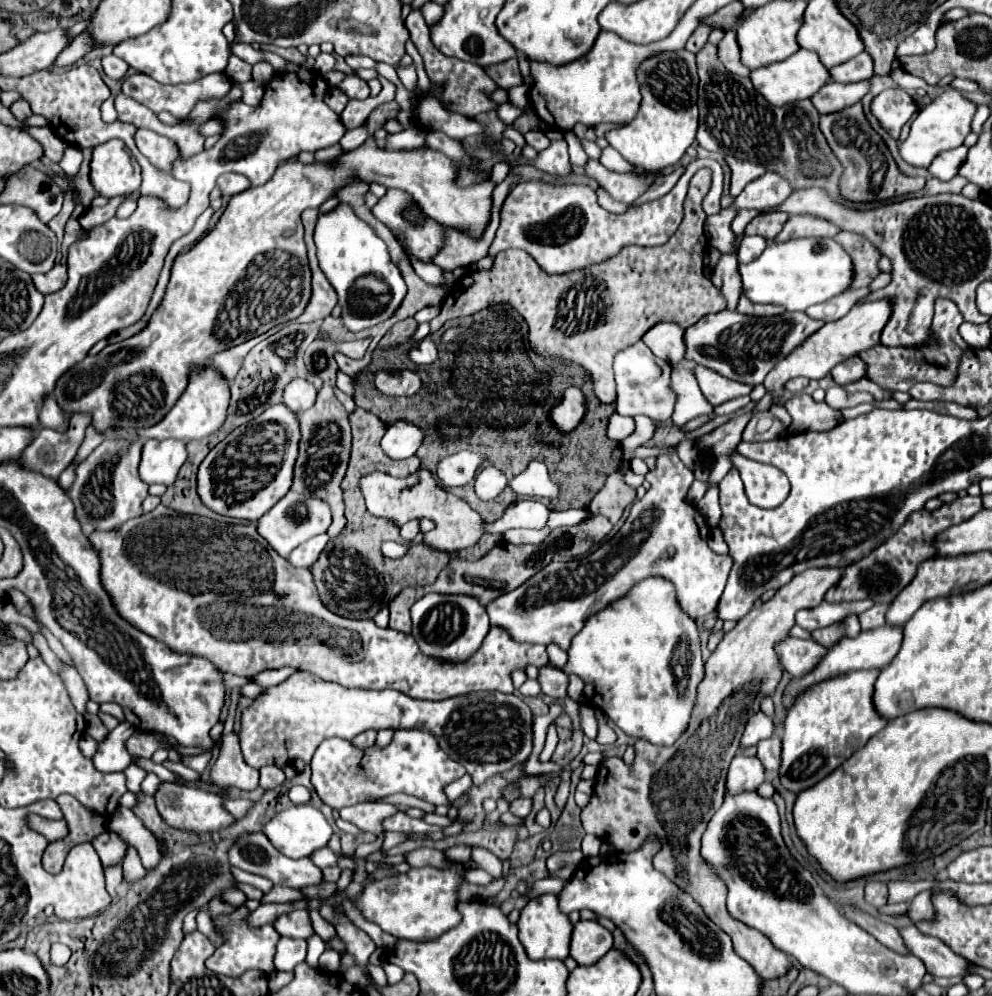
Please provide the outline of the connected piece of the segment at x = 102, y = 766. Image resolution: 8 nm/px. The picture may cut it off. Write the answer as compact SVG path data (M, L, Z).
M123 721L111 733L107 733L107 737L97 745L97 751L93 755L93 763L99 771L123 771L131 763L131 755L125 747L125 741L133 735L133 731L135 727Z

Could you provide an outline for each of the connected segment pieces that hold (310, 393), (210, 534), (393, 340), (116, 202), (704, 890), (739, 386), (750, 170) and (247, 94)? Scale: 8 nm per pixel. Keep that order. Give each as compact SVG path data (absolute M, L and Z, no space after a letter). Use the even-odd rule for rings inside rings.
M293 379L283 391L283 405L287 405L293 413L301 413L315 403L315 397L317 389L311 383L305 379Z
M157 505L153 511L127 521L115 531L95 531L87 539L99 553L103 589L111 597L115 611L127 623L147 633L149 637L165 643L175 653L203 657L217 665L217 669L241 677L251 677L263 669L295 667L301 671L309 671L325 681L341 683L343 687L397 689L415 699L439 701L457 695L467 695L471 691L513 693L511 673L515 669L527 669L527 665L543 667L549 661L543 645L519 645L511 641L511 637L507 637L507 633L503 633L503 629L499 627L491 627L481 649L463 665L443 665L441 661L423 657L411 635L399 633L389 627L379 629L373 621L367 619L357 621L331 613L319 601L319 593L315 583L311 581L309 571L291 569L291 565L287 565L287 561L279 557L263 541L263 537L259 537L255 523L227 525L199 515L181 515L173 509ZM241 591L261 591L263 595L249 595L247 599L235 601L235 597L245 597L245 593Z
M411 317L407 321L393 325L391 331L383 337L383 341L379 341L379 349L389 349L389 347L397 347L401 343L407 343L407 337L411 335L411 329L415 329L415 325L417 323Z
M125 196L111 198L103 207L91 206L83 215L78 218L79 223L85 230L91 230L93 227L107 222L115 216L117 208L125 200Z
M841 567L807 569L795 575L761 607L753 607L725 633L713 655L705 661L705 677L697 687L695 709L691 711L691 721L683 735L673 745L637 741L633 765L627 765L621 757L605 757L595 777L593 797L581 811L585 833L597 835L601 841L625 853L635 851L645 835L655 831L663 841L663 849L653 861L655 869L695 897L707 917L733 939L735 953L751 963L763 979L785 975L789 959L783 951L777 951L763 933L729 915L725 907L727 885L701 857L701 835L723 801L727 767L739 749L745 721L751 713L759 711L761 697L771 695L781 679L783 669L773 651L775 641L787 637L789 629L795 625L795 613L819 605L825 593L839 583L841 575Z
M695 367L695 379L701 387L701 393L705 395L705 399L715 407L715 405L721 405L725 401L731 401L731 399L737 399L741 395L749 395L751 393L751 387L749 385L743 385L743 383L735 383L735 381L729 381L725 377L721 377L719 373L707 369L707 367Z
M725 157L725 161L731 169L731 187L729 187L731 197L737 197L745 189L747 183L765 175L765 169L761 165L753 165L749 161L739 161L735 157Z
M247 81L247 83L241 83L239 87L241 87L241 91L243 91L243 95L241 95L241 101L243 101L243 103L255 105L255 103L261 101L261 97L263 97L263 87L261 87L259 83Z

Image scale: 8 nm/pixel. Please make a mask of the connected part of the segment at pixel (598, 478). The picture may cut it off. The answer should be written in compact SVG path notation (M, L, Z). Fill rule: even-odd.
M509 305L479 311L463 319L459 327L461 333L449 345L437 345L439 357L435 363L409 363L409 369L423 381L421 389L411 397L387 397L373 387L369 369L359 371L353 379L353 401L357 407L377 415L387 425L397 421L419 421L417 427L425 433L425 439L417 449L417 457L421 459L421 467L433 475L443 457L463 449L485 453L489 463L503 469L507 479L515 479L525 471L531 459L537 459L547 465L551 479L559 485L557 511L587 509L609 473L619 469L623 461L621 445L611 441L605 433L613 405L605 405L593 395L591 381L587 381L587 373L583 373L579 365L551 363L549 367L537 357L527 343L527 323ZM467 361L489 361L491 365L481 369L489 369L491 375L497 373L501 377L501 387L495 383L495 377L487 381L487 373L471 383L471 373L475 373L475 369L471 369ZM493 363L499 363L499 367L493 367ZM571 385L577 385L583 391L587 413L573 431L563 433L551 423L551 411L559 405L563 391Z

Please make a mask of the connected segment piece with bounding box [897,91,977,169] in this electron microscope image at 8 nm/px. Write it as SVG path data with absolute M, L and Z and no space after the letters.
M949 91L943 93L941 97L937 97L935 101L927 103L917 119L911 123L911 131L909 137L905 141L897 141L899 145L899 155L905 159L905 163L909 163L911 167L925 167L935 159L937 153L947 151L947 149L955 149L959 145L963 145L963 139L967 137L967 133L971 131L971 119L975 113L975 103L967 101L965 97L961 97L957 91Z

